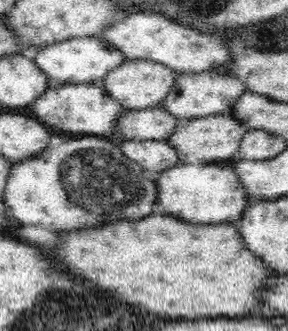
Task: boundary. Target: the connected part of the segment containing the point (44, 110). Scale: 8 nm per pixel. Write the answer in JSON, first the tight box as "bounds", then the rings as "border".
{"bounds":[32,83,126,137],"border":[[[80,83],[66,85],[51,85],[44,94],[40,94],[32,104],[32,117],[50,130],[61,130],[67,135],[101,137],[110,136],[115,132],[118,120],[126,109],[118,104],[118,101],[106,95],[106,91],[98,83]]]}

